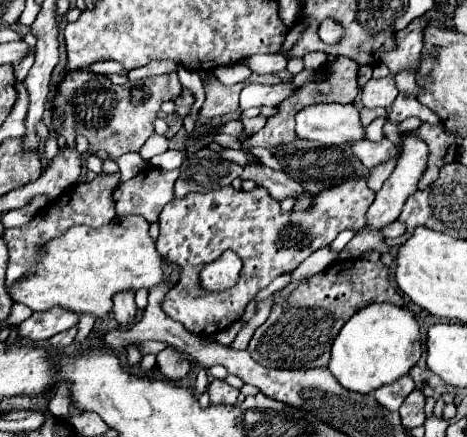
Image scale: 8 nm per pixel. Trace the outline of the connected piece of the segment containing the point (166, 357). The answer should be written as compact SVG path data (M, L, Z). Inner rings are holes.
M167 347L167 349L163 349L157 355L157 365L159 365L159 371L169 381L175 381L175 383L179 383L181 379L185 379L189 375L189 371L191 371L189 359L185 359L185 355L177 353L173 347Z

